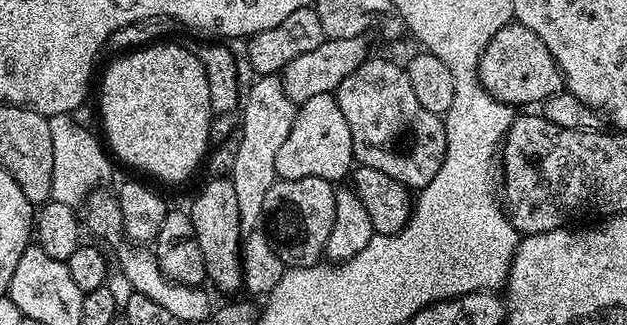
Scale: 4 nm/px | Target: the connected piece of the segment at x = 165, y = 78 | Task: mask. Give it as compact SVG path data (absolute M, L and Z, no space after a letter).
M153 44L150 48L129 52L119 57L101 80L99 120L105 123L104 139L112 155L165 184L183 183L200 166L209 148L209 127L213 119L211 90L207 90L207 74L196 51L189 49L188 52L177 44Z

